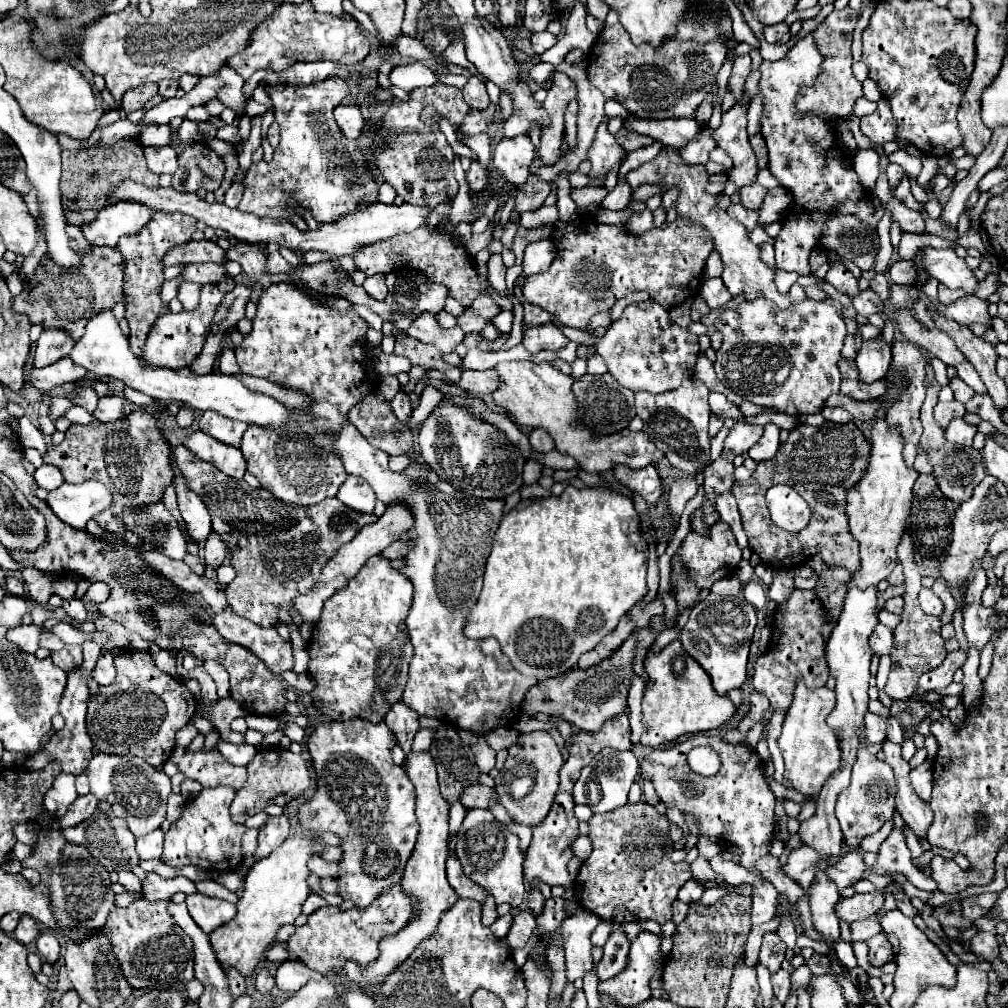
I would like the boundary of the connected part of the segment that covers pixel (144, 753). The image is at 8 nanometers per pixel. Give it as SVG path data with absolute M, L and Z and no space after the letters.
M125 651L115 657L115 669L117 679L109 687L99 687L97 695L91 695L89 709L87 709L87 731L97 751L101 753L115 753L115 755L137 755L145 759L149 765L159 767L163 765L169 755L175 749L175 733L185 727L195 711L197 711L197 699L195 695L175 677L163 673L153 663L153 657L147 651Z

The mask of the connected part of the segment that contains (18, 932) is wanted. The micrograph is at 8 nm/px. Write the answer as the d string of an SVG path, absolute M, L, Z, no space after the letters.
M23 915L21 921L19 921L19 925L17 925L17 929L13 931L13 935L15 935L17 941L29 945L29 943L33 943L33 941L37 939L37 935L39 935L39 925L37 925L35 919Z

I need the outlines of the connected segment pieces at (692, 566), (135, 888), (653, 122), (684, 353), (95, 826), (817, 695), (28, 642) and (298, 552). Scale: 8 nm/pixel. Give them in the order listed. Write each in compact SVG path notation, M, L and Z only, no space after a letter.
M719 521L719 523L715 523L711 527L711 531L707 535L699 535L699 533L691 531L685 537L685 541L681 543L677 555L673 557L673 561L677 561L677 559L681 559L687 565L687 569L693 575L695 583L699 585L699 589L703 589L703 587L711 587L715 581L727 577L733 569L737 569L737 565L741 561L741 549L737 547L729 525Z
M121 871L121 873L119 873L119 883L121 883L129 893L139 893L139 891L141 891L141 881L139 881L137 875L131 873L131 871Z
M609 99L607 101L607 115L609 117L623 117L627 129L635 129L637 133L649 135L655 141L661 141L663 145L683 149L691 139L695 139L701 131L701 125L687 117L687 119L633 119L619 101Z
M655 301L627 305L623 315L613 321L601 337L566 326L561 331L570 341L581 345L595 345L597 353L605 359L611 375L631 391L663 393L679 387L683 379L693 375L695 361L701 351L699 337L673 323L667 309L663 309Z
M99 803L97 811L83 823L75 825L75 827L69 827L69 829L61 829L61 825L57 827L63 837L69 841L69 843L81 843L89 849L89 853L101 861L103 865L107 865L107 869L111 871L121 871L121 869L133 869L135 865L139 865L139 855L135 853L135 837L133 833L127 829L125 821L115 817L109 809L107 803Z
M801 679L797 681L797 689L795 689L795 699L789 707L789 711L785 713L785 721L783 721L783 731L779 735L779 749L783 753L785 759L785 777L793 783L793 787L811 797L817 795L819 789L823 787L823 781L827 781L827 777L839 769L839 761L841 761L841 739L837 737L837 733L825 723L827 715L833 711L835 707L835 693L827 687L815 687L809 689Z
M21 625L21 627L9 629L5 637L7 637L7 641L11 641L21 651L35 653L37 643L39 643L39 633L41 633L41 629L37 625Z
M183 445L173 447L171 457L177 473L207 505L213 531L217 531L227 543L235 545L231 565L235 567L237 577L225 589L229 607L261 627L275 627L279 609L285 609L293 623L301 625L303 619L293 607L293 599L313 591L333 553L349 543L361 527L377 521L377 515L353 511L337 499L327 499L313 507L287 505L261 487L253 489L245 481L227 477L211 463L197 459Z

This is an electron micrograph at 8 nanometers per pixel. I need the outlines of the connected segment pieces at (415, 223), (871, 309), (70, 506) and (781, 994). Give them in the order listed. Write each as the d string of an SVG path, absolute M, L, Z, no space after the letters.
M123 181L117 187L113 187L113 197L109 203L117 203L117 201L143 201L143 205L151 205L151 209L155 211L167 211L167 213L187 213L199 221L203 221L207 227L213 229L223 229L229 235L245 241L245 243L277 243L277 245L285 245L287 249L295 251L295 253L307 253L307 251L323 251L323 253L331 253L331 255L355 255L359 249L363 249L365 245L373 245L377 241L387 241L397 233L411 233L417 227L425 225L425 219L433 213L433 207L429 205L411 205L411 203L403 203L401 207L397 205L383 205L383 203L371 203L367 205L367 209L357 209L353 213L347 213L343 217L337 217L335 221L329 223L319 223L319 227L315 231L307 229L307 231L299 231L297 227L293 227L289 221L285 219L269 219L269 217L255 217L249 213L243 213L239 209L229 209L223 203L205 203L203 199L199 199L195 193L179 193L173 187L163 189L163 187L155 187L149 189L141 183L133 183L133 181Z
M867 289L867 291L861 291L857 297L853 297L851 299L853 301L853 307L857 309L857 313L859 315L871 315L871 313L881 313L881 311L885 311L887 307L885 307L885 303L881 303L879 301L879 297L877 297L877 293L873 293L871 289Z
M83 481L79 485L63 483L59 489L55 489L47 495L47 503L61 521L65 521L67 525L71 525L75 529L85 529L87 521L91 521L97 513L101 513L113 505L109 489L99 481Z
M779 969L777 973L773 973L771 975L771 983L773 983L773 991L775 991L775 995L777 995L777 999L781 1001L781 1003L785 1003L785 999L787 999L787 993L789 993L789 987L791 987L791 983L789 983L789 973L787 971L783 971L783 969Z

